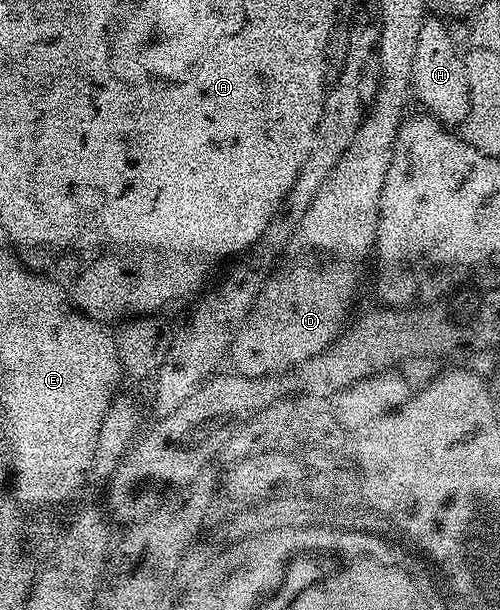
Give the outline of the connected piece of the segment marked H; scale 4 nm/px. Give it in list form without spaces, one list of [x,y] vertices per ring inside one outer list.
[[[428,17],[420,33],[419,48],[416,49],[414,92],[417,100],[419,98],[425,106],[423,108],[451,129],[465,126],[471,115],[471,81],[465,58],[458,49],[451,28],[440,19]]]

